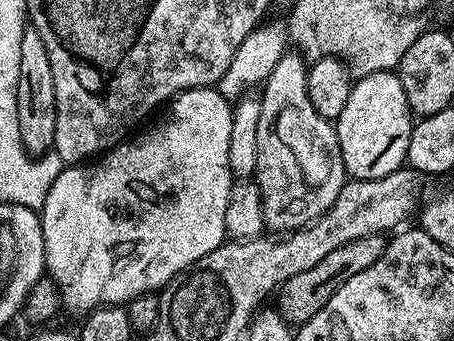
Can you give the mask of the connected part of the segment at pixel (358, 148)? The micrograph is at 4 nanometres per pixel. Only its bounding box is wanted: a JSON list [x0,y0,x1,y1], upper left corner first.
[335,71,415,180]

